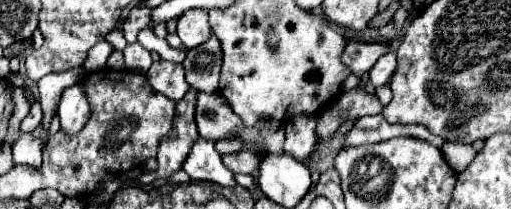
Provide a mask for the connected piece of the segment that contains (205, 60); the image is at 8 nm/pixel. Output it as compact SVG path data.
M215 35L205 41L205 45L191 49L183 61L183 67L185 79L193 89L215 93L221 73L221 45L217 43Z

